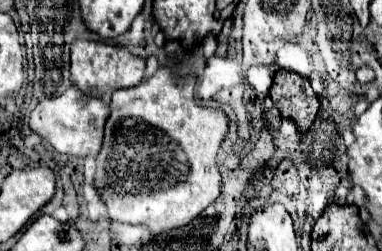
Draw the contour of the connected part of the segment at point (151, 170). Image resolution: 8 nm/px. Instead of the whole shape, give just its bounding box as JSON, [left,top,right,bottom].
[94,67,228,235]

